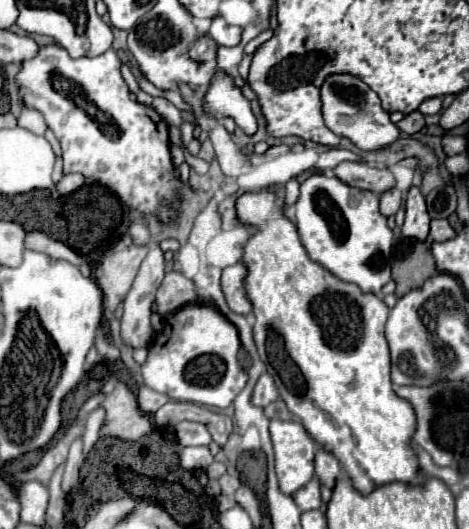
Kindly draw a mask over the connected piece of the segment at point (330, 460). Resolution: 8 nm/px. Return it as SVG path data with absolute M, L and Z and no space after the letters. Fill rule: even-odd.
M318 447L314 461L316 461L316 475L318 475L318 479L322 483L326 483L328 487L334 487L334 481L342 473L338 459L332 453L328 453L324 447Z

